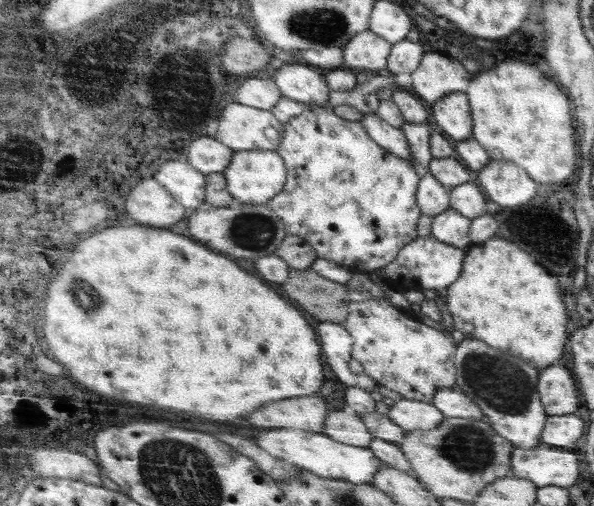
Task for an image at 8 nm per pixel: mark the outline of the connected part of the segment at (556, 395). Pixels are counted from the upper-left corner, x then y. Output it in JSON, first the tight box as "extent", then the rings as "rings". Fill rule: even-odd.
{"extent":[536,365,578,417],"rings":[[[550,365],[538,371],[536,393],[548,417],[572,415],[578,407],[576,389],[570,373],[562,365]]]}

